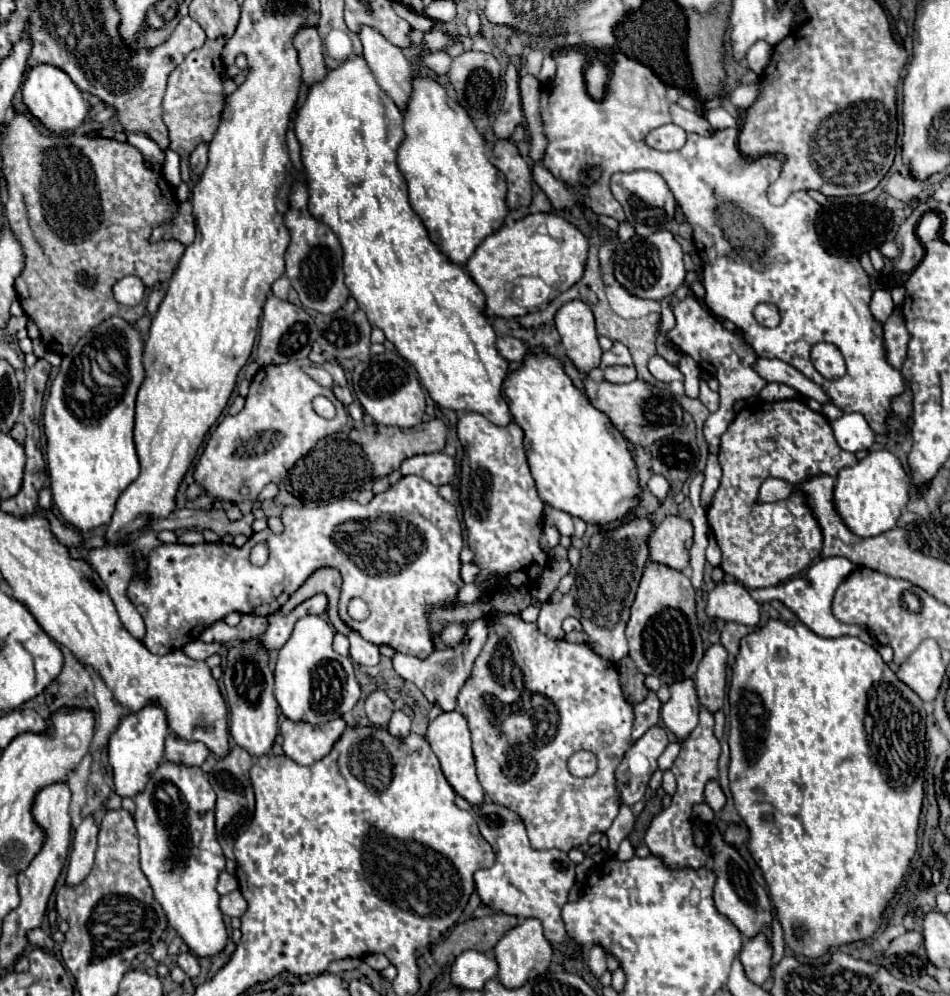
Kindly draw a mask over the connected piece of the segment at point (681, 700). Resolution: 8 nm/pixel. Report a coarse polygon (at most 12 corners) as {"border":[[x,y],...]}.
{"border":[[694,682],[670,686],[666,728],[682,742],[698,726]]}

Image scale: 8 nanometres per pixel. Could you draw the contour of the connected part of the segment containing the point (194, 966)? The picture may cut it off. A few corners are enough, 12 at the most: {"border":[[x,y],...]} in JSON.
{"border":[[178,954],[178,966],[190,980],[200,976],[194,954]]}

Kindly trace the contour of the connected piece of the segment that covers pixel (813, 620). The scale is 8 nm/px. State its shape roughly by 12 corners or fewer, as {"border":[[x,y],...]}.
{"border":[[820,558],[806,574],[750,590],[780,600],[824,638],[858,636],[876,649],[868,626],[846,626],[832,614],[838,584],[856,566]]}

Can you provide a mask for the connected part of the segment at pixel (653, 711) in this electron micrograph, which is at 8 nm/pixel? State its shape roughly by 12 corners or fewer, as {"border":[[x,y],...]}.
{"border":[[656,692],[634,706],[632,740],[660,720]]}

